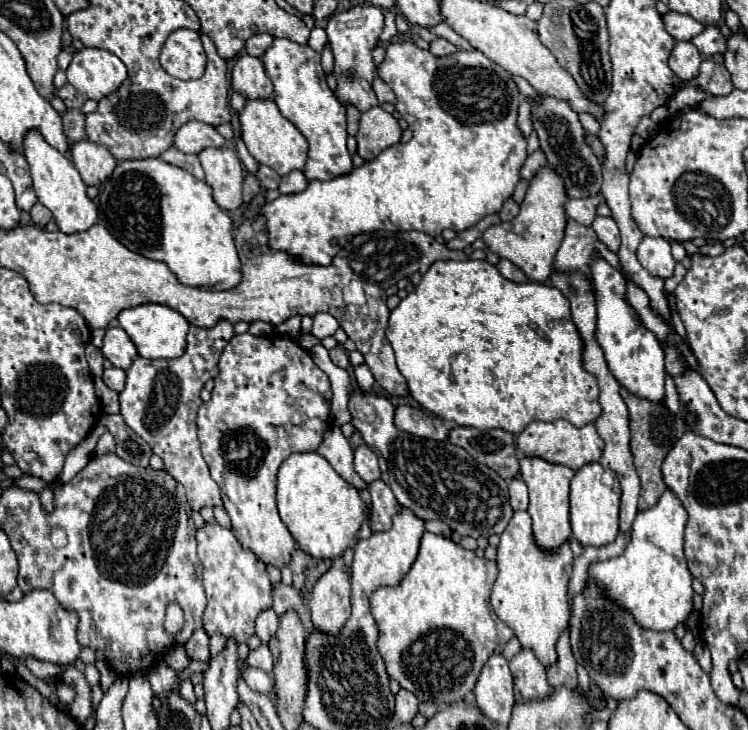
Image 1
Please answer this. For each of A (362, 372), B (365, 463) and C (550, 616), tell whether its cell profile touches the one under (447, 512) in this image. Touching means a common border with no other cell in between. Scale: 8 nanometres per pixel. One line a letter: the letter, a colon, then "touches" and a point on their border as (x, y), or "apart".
A: touches (363, 390)
B: touches (372, 448)
C: touches (507, 524)

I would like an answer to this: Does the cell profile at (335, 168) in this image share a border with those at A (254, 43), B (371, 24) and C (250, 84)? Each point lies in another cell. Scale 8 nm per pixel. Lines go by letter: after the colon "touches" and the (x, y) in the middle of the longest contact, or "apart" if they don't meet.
A: touches (267, 48)
B: touches (338, 99)
C: touches (267, 76)

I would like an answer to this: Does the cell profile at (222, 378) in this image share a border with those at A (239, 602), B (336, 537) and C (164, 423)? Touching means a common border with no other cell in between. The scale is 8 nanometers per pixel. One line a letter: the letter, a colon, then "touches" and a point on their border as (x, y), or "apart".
A: touches (247, 548)
B: touches (275, 494)
C: touches (204, 457)

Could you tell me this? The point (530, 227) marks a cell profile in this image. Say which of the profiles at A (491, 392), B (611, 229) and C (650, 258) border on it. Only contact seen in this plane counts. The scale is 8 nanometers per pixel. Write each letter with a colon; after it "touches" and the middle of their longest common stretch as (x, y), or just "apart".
A: touches (538, 282)
B: apart
C: apart

